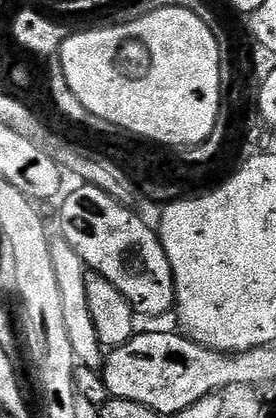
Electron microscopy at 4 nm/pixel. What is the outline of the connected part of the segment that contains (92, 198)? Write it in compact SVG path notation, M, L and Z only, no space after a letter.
M88 185L79 186L80 189L70 194L60 209L61 234L74 251L80 256L85 266L95 274L105 277L126 300L132 305L135 314L142 317L160 317L175 306L174 278L172 277L171 263L164 253L162 240L157 230L147 227L139 219L133 208L104 193L99 187Z

